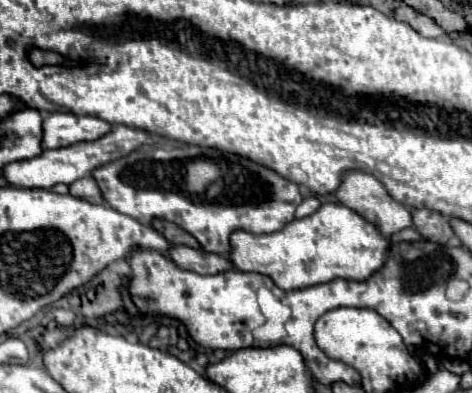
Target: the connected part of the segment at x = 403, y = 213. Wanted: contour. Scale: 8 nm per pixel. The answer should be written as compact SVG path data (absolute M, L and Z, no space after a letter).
M347 172L345 176L343 176L343 182L341 182L341 186L339 186L339 190L337 190L337 198L339 198L339 202L343 204L343 206L347 206L347 208L351 208L353 212L357 212L359 216L363 216L367 222L371 222L371 224L375 224L383 234L397 234L397 232L401 232L403 228L409 228L409 226L413 226L413 216L411 216L411 210L409 208L405 208L403 204L399 204L399 202L395 202L391 196L389 196L389 192L385 190L385 186L377 180L377 178L373 178L371 174L363 174L363 172Z

